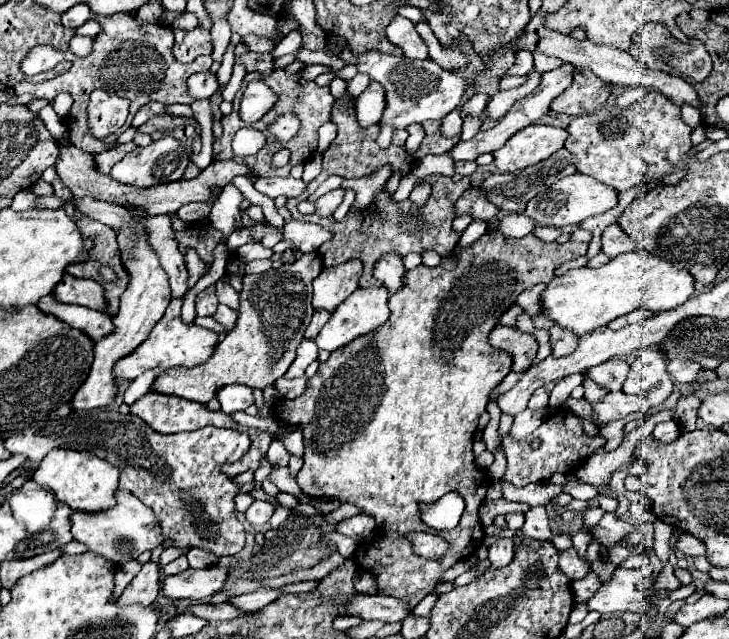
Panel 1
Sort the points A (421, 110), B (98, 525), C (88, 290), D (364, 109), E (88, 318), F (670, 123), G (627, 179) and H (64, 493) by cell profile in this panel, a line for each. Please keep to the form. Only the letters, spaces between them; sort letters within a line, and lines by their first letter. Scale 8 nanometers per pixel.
A
B
C
D
E
F G
H

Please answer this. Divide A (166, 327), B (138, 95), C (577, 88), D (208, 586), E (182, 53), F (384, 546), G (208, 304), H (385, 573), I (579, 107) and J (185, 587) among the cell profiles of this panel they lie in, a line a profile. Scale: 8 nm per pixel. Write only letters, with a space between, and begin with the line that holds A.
A
B
C I
D J
E
F H
G

